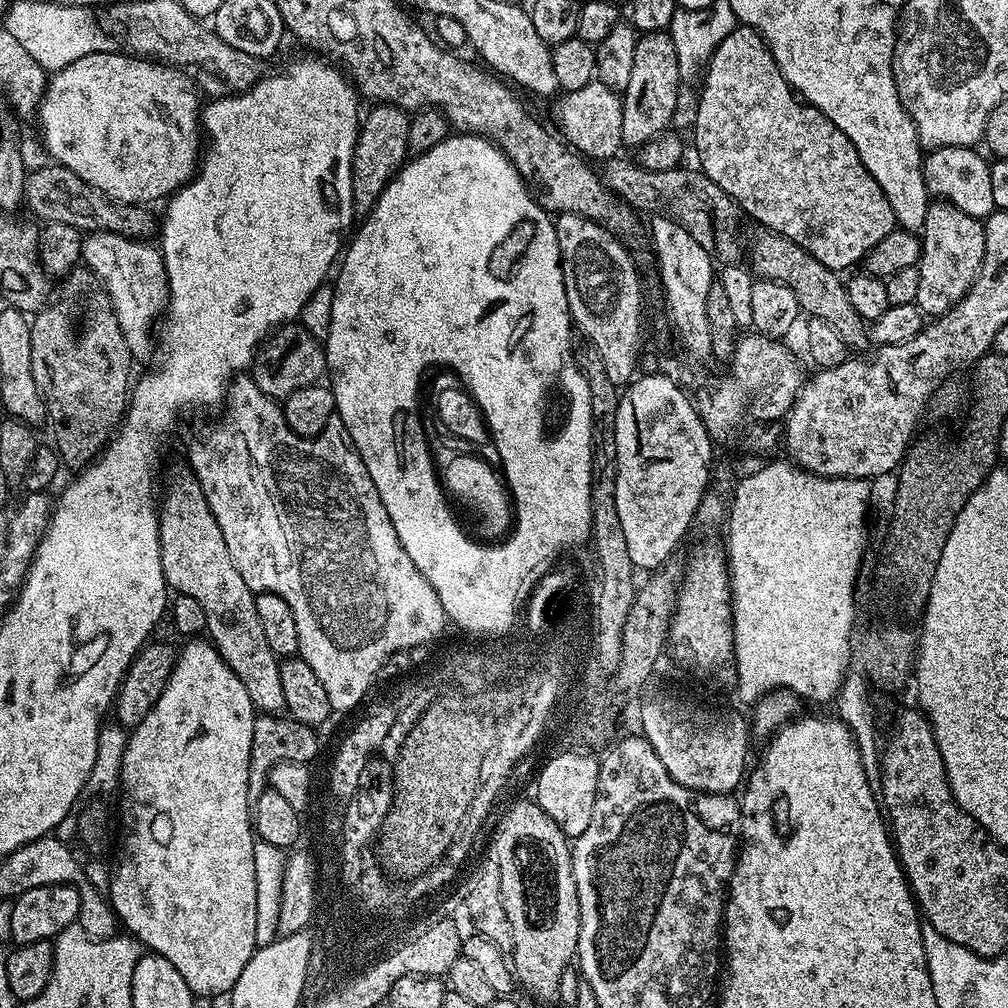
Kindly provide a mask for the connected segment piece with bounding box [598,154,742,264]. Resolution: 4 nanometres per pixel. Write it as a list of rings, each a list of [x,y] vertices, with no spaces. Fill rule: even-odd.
[[[617,154],[599,163],[598,171],[600,180],[604,185],[627,202],[638,212],[654,212],[664,215],[676,223],[681,224],[684,229],[689,230],[694,240],[704,247],[712,247],[715,257],[721,263],[737,263],[741,257],[738,250],[738,218],[741,219],[742,213],[740,208],[732,198],[716,182],[710,180],[706,173],[700,169],[687,166],[681,166],[674,170],[650,171],[640,167],[639,163],[622,158],[623,155]]]

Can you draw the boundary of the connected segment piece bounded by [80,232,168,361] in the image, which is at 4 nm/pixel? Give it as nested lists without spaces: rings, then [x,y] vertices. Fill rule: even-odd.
[[[90,232],[83,237],[80,255],[83,263],[101,280],[104,289],[108,291],[108,297],[114,306],[114,314],[118,318],[118,326],[122,326],[122,338],[126,338],[126,346],[133,357],[137,361],[144,360],[147,356],[149,359],[154,348],[154,325],[168,307],[168,275],[159,247],[152,245],[151,248],[148,242],[137,242],[133,237],[123,236],[117,232]]]

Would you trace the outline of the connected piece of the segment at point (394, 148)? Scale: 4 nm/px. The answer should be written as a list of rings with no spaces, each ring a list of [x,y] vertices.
[[[376,104],[363,113],[360,132],[356,135],[352,159],[352,210],[357,217],[367,217],[378,202],[382,190],[409,159],[407,134],[410,131],[410,116],[397,104]]]

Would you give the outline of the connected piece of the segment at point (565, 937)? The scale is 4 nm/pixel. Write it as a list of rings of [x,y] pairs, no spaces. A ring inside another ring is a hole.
[[[531,799],[520,800],[500,820],[496,828],[496,852],[494,859],[502,874],[502,906],[506,906],[506,918],[514,930],[514,942],[510,949],[517,981],[524,983],[528,992],[533,992],[540,1000],[553,1000],[558,997],[558,978],[562,970],[573,963],[580,933],[580,907],[578,890],[572,869],[572,850],[570,840],[550,818],[546,810]]]

